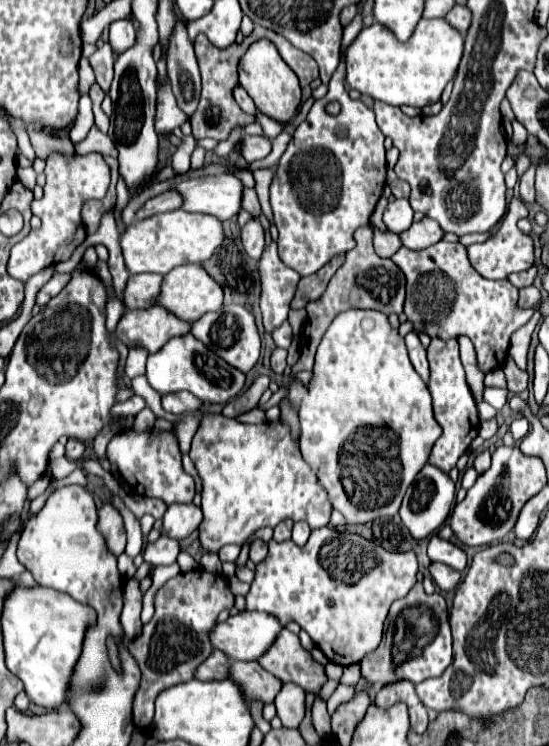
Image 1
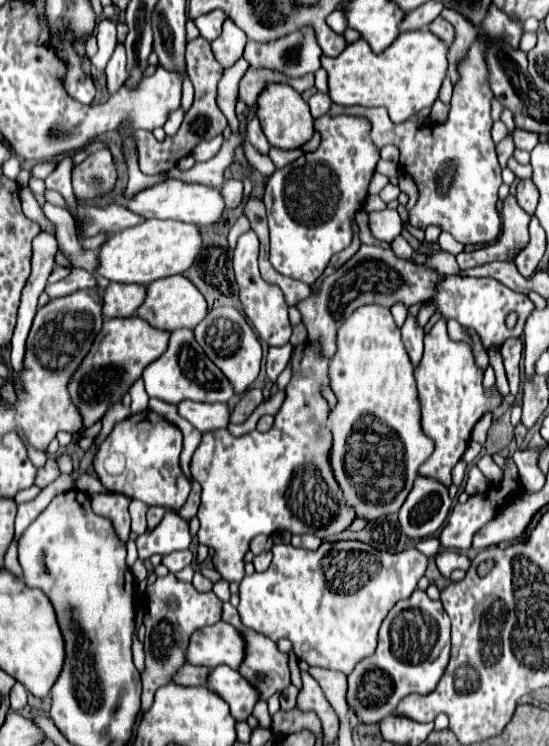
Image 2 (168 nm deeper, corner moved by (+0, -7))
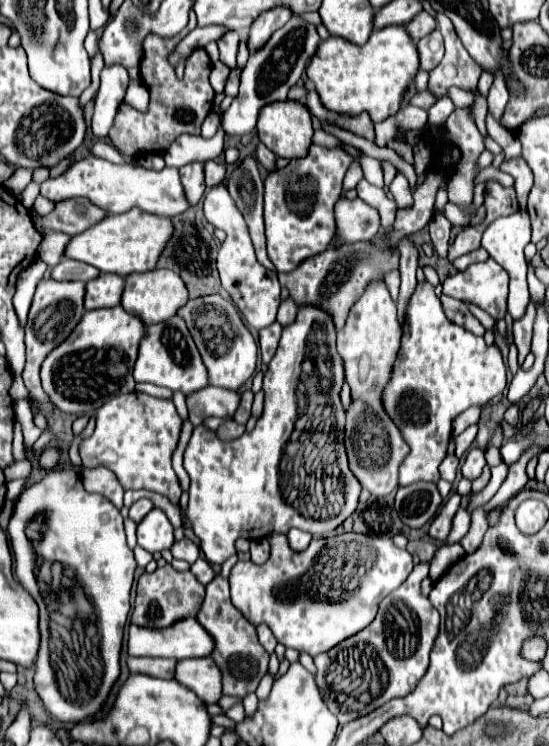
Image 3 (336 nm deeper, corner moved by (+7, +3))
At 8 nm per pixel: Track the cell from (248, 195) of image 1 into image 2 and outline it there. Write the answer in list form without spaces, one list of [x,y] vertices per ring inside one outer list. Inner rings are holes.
[[[233,178],[225,180],[223,188],[221,188],[221,194],[223,194],[223,200],[225,200],[227,208],[241,206],[241,202],[243,202],[243,182],[233,180]]]

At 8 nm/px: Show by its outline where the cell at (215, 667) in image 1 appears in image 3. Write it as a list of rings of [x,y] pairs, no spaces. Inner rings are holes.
[[[128,658],[130,672],[144,672],[154,678],[174,678],[176,660],[168,658]]]

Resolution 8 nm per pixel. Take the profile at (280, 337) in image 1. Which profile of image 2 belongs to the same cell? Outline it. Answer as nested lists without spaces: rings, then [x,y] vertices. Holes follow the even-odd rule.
[[[247,230],[245,234],[239,236],[237,248],[233,252],[233,272],[235,272],[235,282],[239,286],[239,300],[243,304],[245,316],[255,326],[259,338],[263,342],[267,342],[269,346],[283,346],[283,344],[289,342],[289,336],[291,336],[291,324],[289,324],[289,316],[287,316],[287,302],[285,302],[283,292],[279,290],[279,286],[269,284],[261,278],[259,268],[257,268],[257,256],[259,256],[259,240],[251,230]]]

